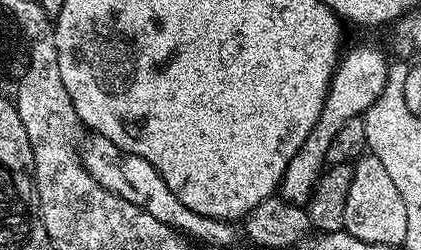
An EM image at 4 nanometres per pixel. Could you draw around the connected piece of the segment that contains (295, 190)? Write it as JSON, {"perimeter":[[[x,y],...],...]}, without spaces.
{"perimeter":[[[352,48],[349,52],[347,49],[341,55],[336,73],[332,76],[332,85],[326,94],[326,102],[322,106],[322,114],[318,122],[314,122],[314,130],[310,130],[306,142],[302,142],[302,150],[298,150],[298,154],[294,154],[294,158],[290,158],[286,166],[284,182],[278,189],[281,200],[287,200],[289,204],[307,205],[312,189],[326,170],[330,142],[334,142],[338,130],[342,130],[342,126],[346,126],[350,118],[364,116],[375,100],[382,96],[389,67],[390,60],[376,48]]]}

